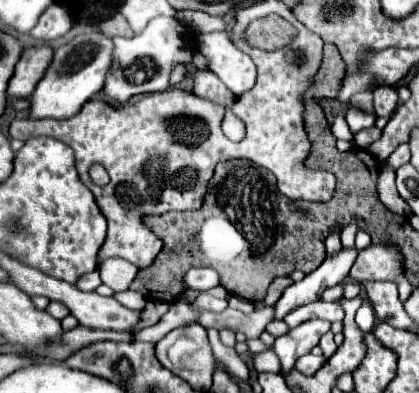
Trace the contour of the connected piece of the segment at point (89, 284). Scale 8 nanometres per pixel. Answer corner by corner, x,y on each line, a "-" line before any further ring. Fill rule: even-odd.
92,271
92,273
82,275
82,277
78,279
78,283
76,283
76,287
78,287
80,291
94,291
94,289
100,287
100,285
102,285
102,279
100,279
100,273
98,273
98,271

